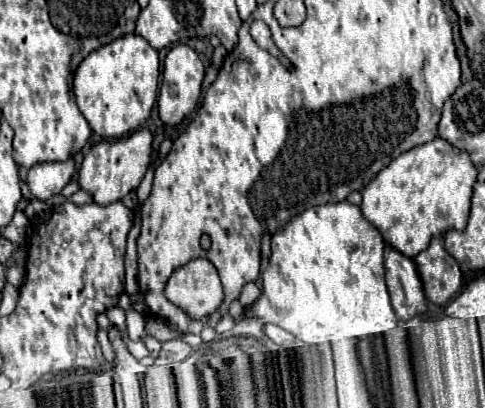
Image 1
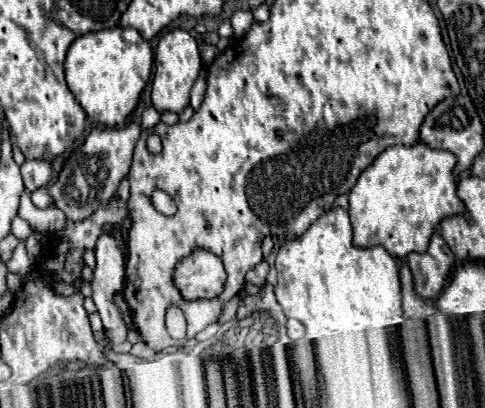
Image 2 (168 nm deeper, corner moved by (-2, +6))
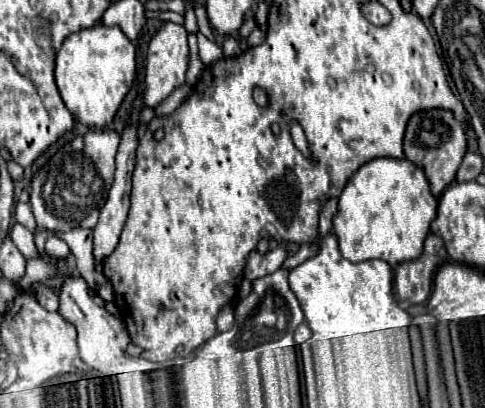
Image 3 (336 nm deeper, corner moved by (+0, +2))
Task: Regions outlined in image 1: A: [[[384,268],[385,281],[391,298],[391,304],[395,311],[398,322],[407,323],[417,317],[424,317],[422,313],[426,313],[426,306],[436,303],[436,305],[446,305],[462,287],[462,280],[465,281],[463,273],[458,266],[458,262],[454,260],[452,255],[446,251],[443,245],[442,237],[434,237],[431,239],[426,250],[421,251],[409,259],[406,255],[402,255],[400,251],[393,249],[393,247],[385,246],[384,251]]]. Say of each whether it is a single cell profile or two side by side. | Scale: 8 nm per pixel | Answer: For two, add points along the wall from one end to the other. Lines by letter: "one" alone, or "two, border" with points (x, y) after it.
A: two, border (413, 259), (421, 282), (423, 295), (428, 304)

